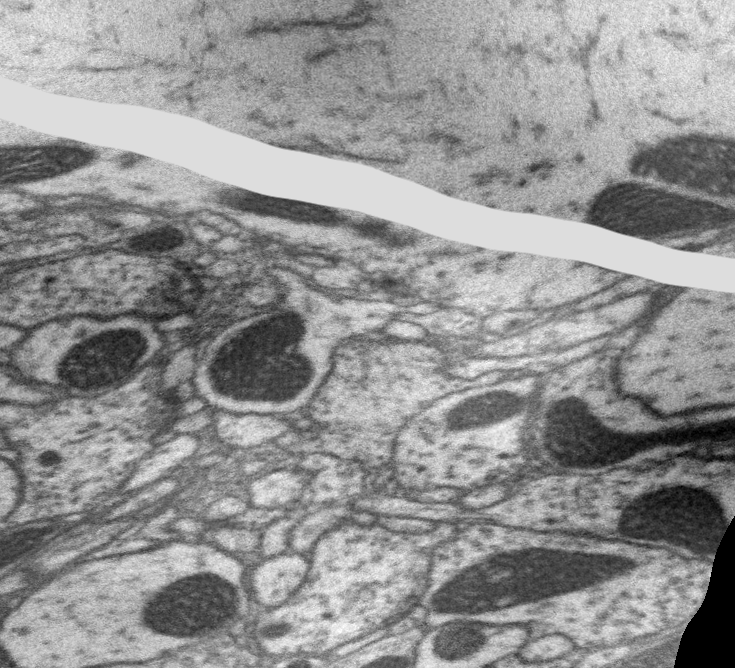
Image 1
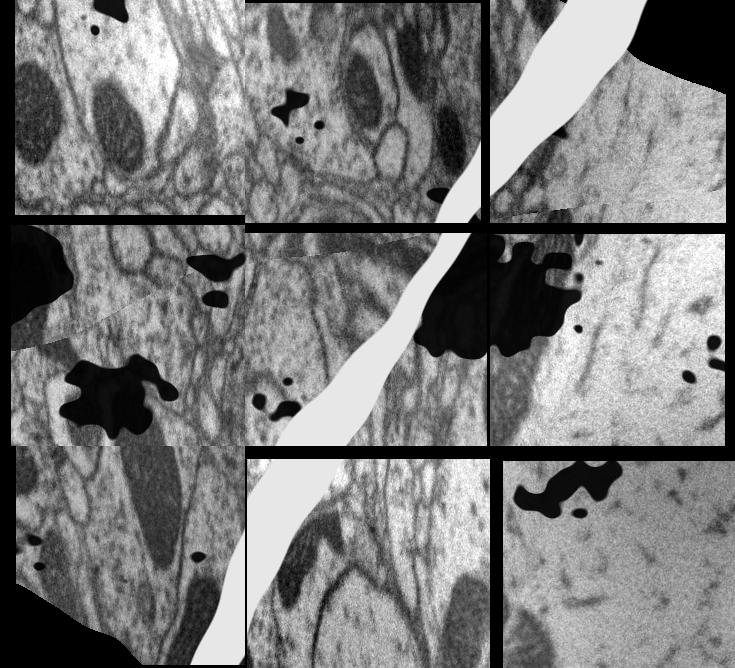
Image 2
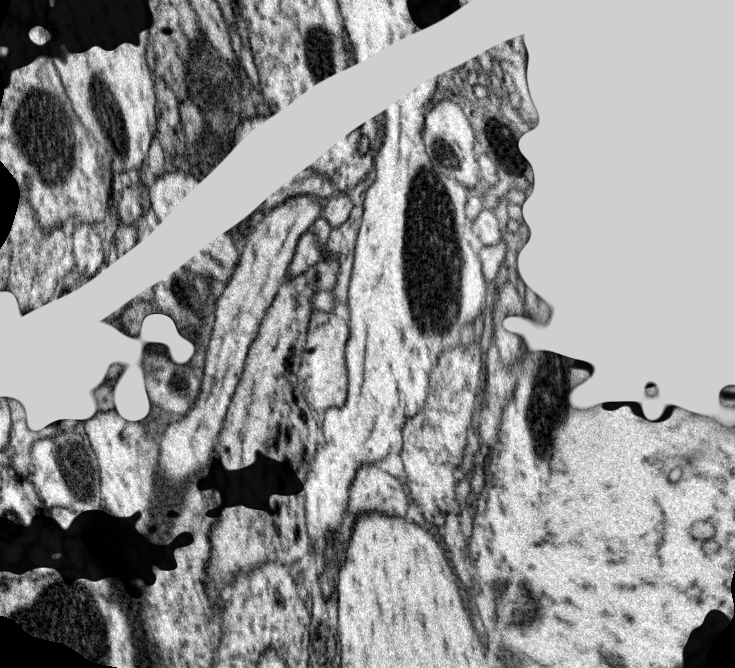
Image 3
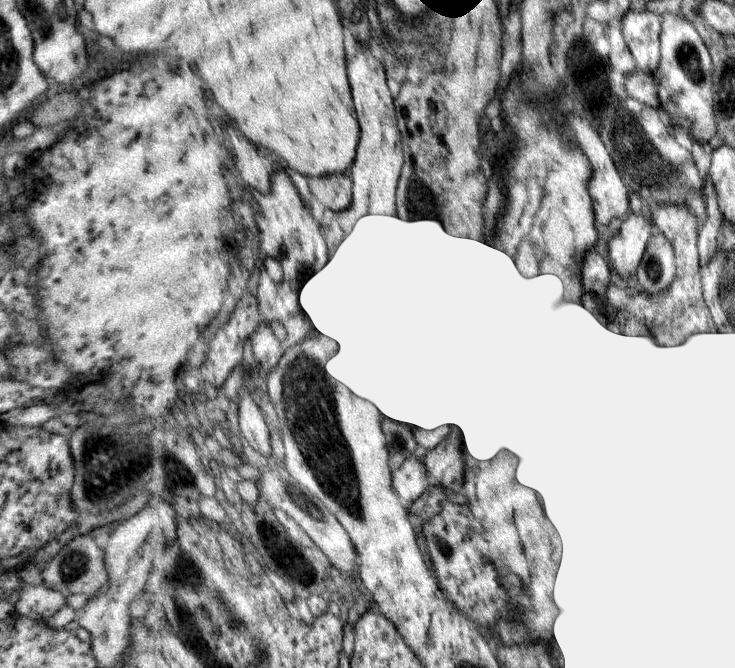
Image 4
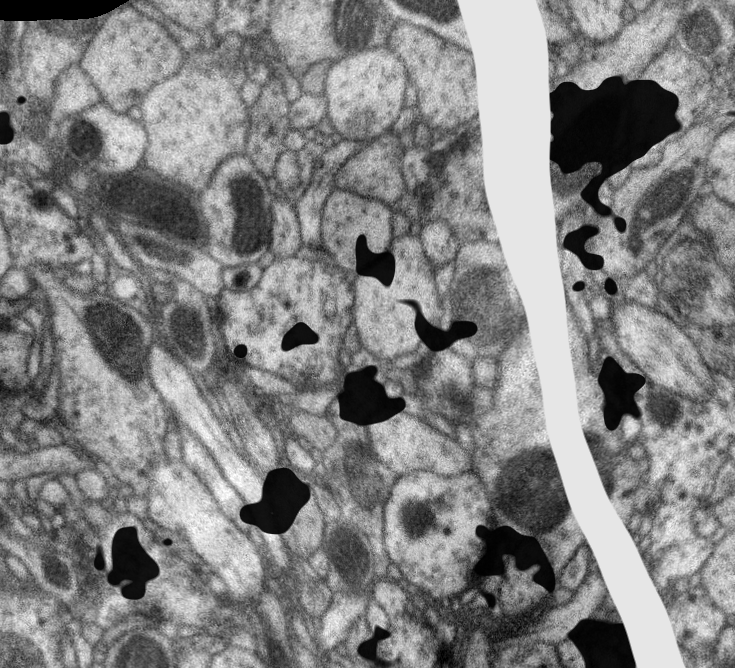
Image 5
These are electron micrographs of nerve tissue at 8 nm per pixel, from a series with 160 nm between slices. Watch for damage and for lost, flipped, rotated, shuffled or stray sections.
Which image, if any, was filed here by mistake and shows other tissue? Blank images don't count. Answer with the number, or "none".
5

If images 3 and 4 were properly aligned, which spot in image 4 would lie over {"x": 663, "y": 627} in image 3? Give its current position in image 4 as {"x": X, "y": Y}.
{"x": 46, "y": 142}

